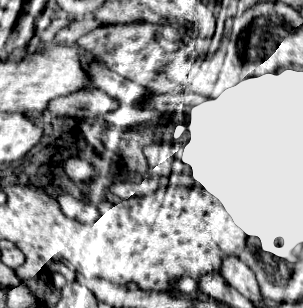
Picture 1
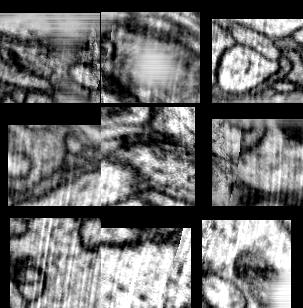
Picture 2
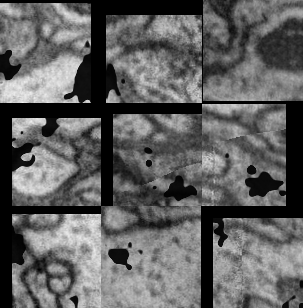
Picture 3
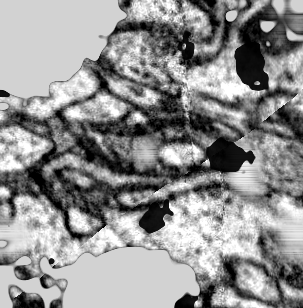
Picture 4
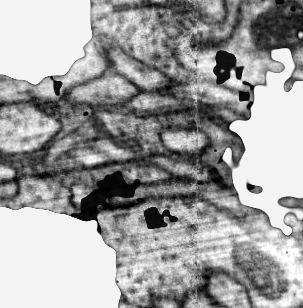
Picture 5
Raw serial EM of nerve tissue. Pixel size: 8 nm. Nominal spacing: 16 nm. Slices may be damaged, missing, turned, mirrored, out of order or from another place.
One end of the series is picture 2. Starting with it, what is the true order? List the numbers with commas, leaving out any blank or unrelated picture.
2, 3, 4, 5, 1

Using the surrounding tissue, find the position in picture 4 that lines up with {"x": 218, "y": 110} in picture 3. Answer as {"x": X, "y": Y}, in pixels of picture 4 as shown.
{"x": 222, "y": 96}

